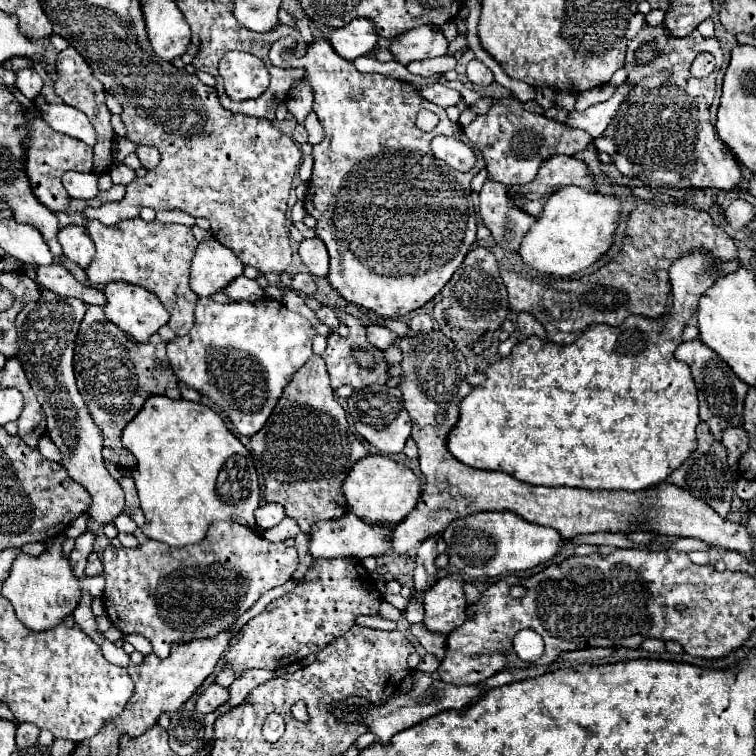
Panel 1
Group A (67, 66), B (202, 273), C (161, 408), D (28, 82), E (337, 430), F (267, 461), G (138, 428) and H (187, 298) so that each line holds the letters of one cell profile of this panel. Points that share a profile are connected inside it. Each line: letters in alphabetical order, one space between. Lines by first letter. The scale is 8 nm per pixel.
A
B
C G
D
E F
H

